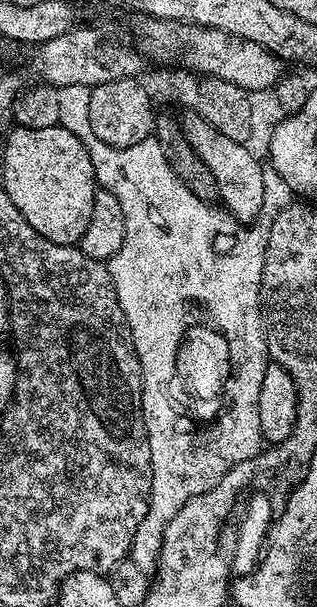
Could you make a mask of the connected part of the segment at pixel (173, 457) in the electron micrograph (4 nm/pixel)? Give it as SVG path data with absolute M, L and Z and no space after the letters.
M70 85L59 90L59 124L69 131L73 131L77 135L77 139L81 139L81 143L85 143L85 151L89 151L89 159L93 163L96 186L109 191L109 195L116 197L117 203L121 203L121 211L125 215L123 242L117 255L113 255L110 261L106 262L106 267L111 272L113 287L117 291L121 311L127 320L143 376L143 418L147 428L149 455L151 456L151 502L147 508L145 519L141 519L141 523L131 540L129 560L141 565L143 570L151 575L159 568L159 549L163 542L163 529L173 519L173 515L177 515L177 511L181 511L181 507L185 507L185 503L189 503L189 499L209 491L234 465L256 456L257 449L254 449L254 445L257 437L257 395L261 395L261 379L265 379L265 371L269 364L267 330L263 323L261 308L263 249L259 247L247 249L246 243L239 241L237 234L231 233L232 218L225 215L222 208L197 199L197 195L193 195L193 191L189 191L187 184L181 179L177 179L177 175L173 175L173 171L161 151L161 143L154 135L141 139L141 143L133 143L133 147L109 147L109 143L101 143L101 139L97 139L93 127L89 127L90 94L91 89L86 85Z

